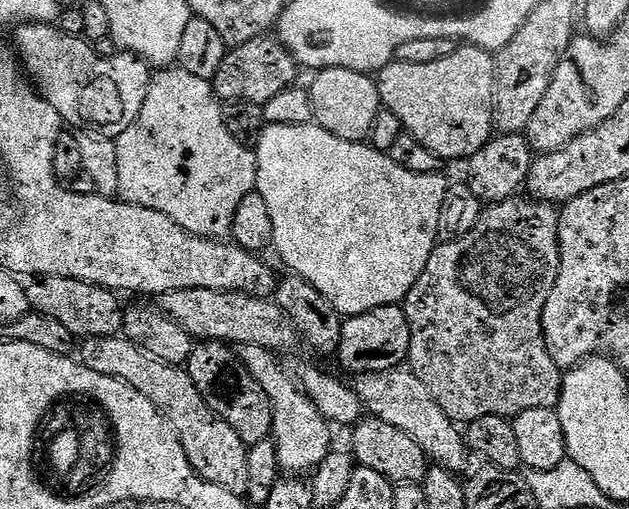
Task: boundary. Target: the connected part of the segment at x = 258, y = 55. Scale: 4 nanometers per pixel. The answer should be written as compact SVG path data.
M261 38L231 49L225 55L216 75L214 87L221 101L262 106L270 102L274 94L282 94L282 90L293 87L297 83L296 71L298 71L296 59L279 39Z

